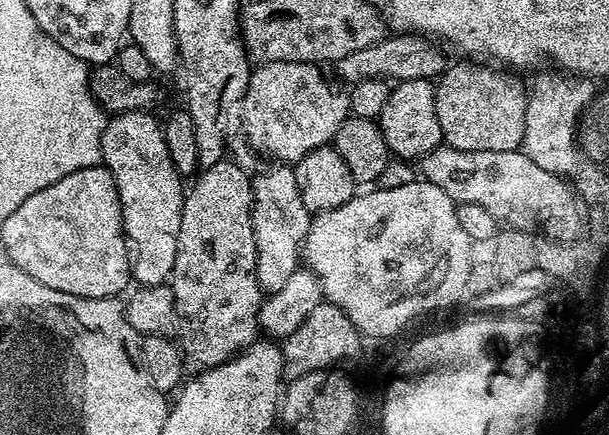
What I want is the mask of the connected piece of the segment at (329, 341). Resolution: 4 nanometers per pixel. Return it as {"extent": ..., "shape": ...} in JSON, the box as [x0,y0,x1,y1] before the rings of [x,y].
{"extent":[281,301,364,380],"shape":[[[325,301],[318,303],[308,317],[304,317],[304,325],[286,336],[281,344],[282,370],[287,380],[298,379],[313,371],[325,371],[333,368],[341,359],[350,359],[362,351],[364,336],[356,329],[356,325],[340,308]]]}

